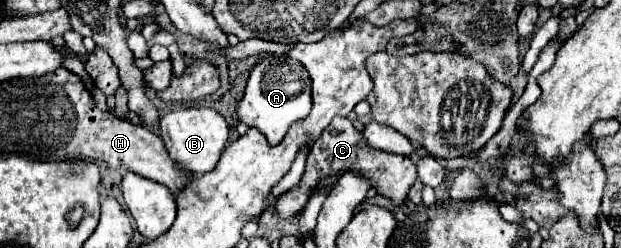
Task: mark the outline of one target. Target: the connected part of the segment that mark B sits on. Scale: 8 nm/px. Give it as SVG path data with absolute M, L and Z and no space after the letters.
M181 108L165 114L161 118L161 138L163 144L169 150L169 156L175 158L175 166L191 176L203 176L215 168L227 138L229 138L229 126L225 118L211 110L211 108Z

